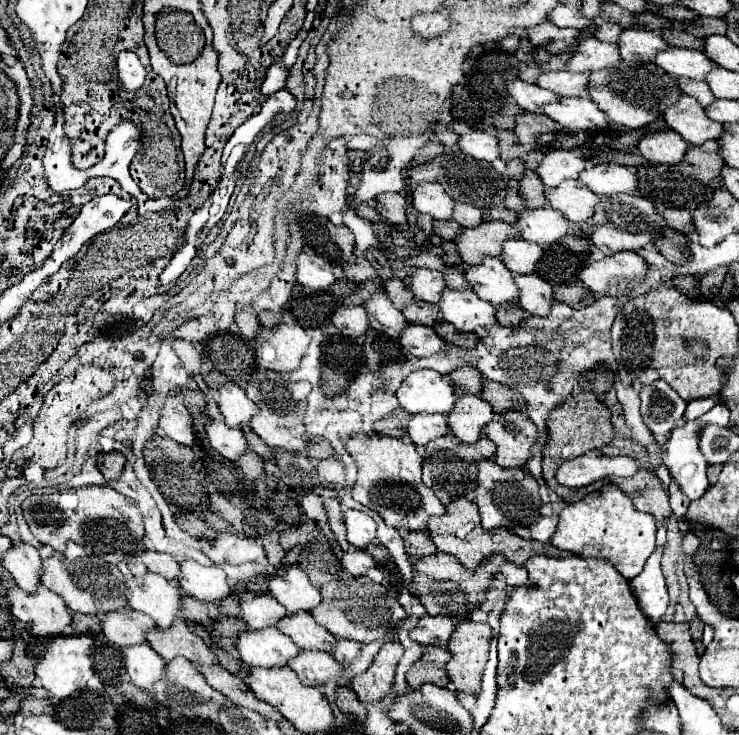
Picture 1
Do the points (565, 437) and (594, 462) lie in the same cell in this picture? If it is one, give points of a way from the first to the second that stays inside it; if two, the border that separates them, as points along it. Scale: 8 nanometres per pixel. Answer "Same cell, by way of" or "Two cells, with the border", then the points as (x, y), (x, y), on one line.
Two cells, with the border (577, 489), (562, 486), (557, 481), (556, 474), (558, 468), (563, 463), (588, 454), (588, 452), (600, 451)

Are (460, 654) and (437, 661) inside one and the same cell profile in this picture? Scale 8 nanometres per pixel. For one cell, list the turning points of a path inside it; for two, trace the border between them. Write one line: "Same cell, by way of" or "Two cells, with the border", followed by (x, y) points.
Two cells, with the border (448, 648), (449, 653), (451, 654), (451, 660), (447, 665), (447, 675), (449, 676), (451, 687)

